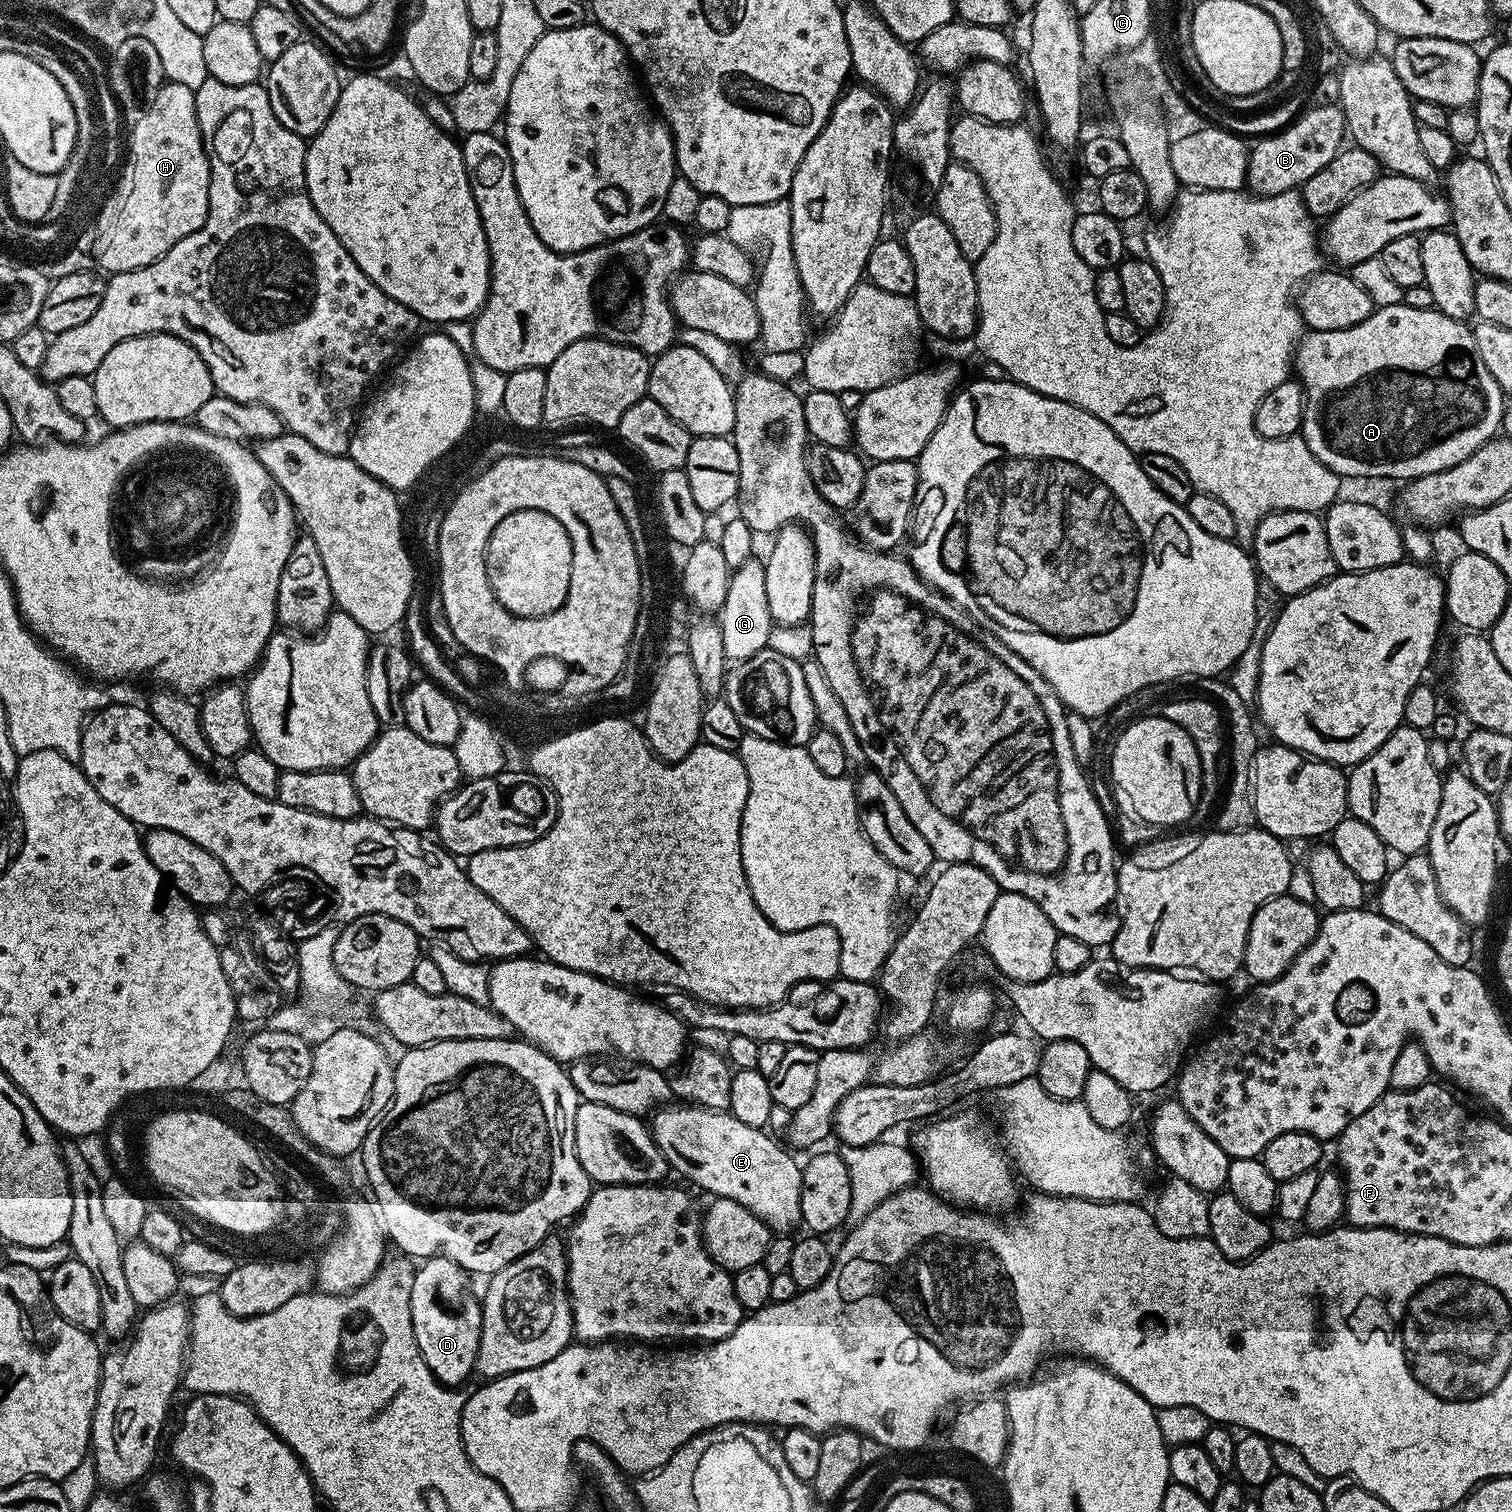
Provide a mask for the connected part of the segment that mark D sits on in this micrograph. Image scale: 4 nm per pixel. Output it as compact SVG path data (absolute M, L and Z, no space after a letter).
M429 1256L414 1271L414 1286L410 1286L410 1322L414 1326L414 1342L418 1342L421 1358L430 1366L434 1378L448 1390L456 1390L476 1370L476 1355L482 1334L482 1304L472 1293L470 1274L458 1262L445 1256Z

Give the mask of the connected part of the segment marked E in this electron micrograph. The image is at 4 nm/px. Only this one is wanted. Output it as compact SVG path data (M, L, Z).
M699 1106L672 1107L661 1107L651 1117L650 1131L673 1173L681 1172L689 1185L697 1184L713 1192L713 1197L746 1206L773 1233L791 1233L791 1228L801 1223L802 1168L783 1143L771 1140L776 1138L765 1129L738 1122L729 1111L715 1112L713 1108Z

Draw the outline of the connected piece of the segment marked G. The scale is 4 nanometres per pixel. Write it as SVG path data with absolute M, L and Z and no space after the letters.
M753 558L732 572L726 602L718 609L718 623L722 630L722 642L729 662L754 658L768 647L770 630L774 626L770 606L766 602L766 574L764 565Z

